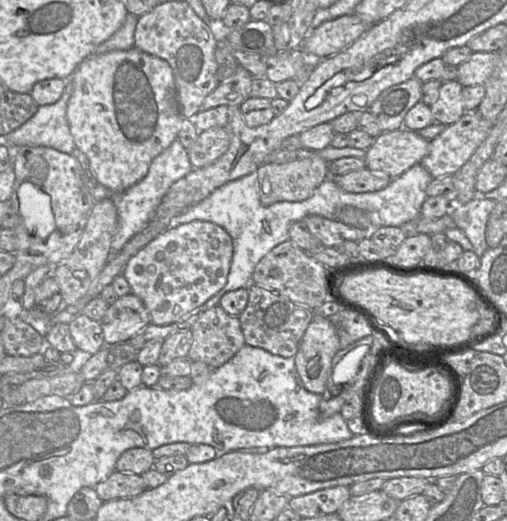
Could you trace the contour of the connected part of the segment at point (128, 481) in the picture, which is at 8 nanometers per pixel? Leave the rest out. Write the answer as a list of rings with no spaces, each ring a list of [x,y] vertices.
[[[114,471],[107,479],[99,482],[94,489],[103,502],[135,497],[147,489],[142,475]]]

